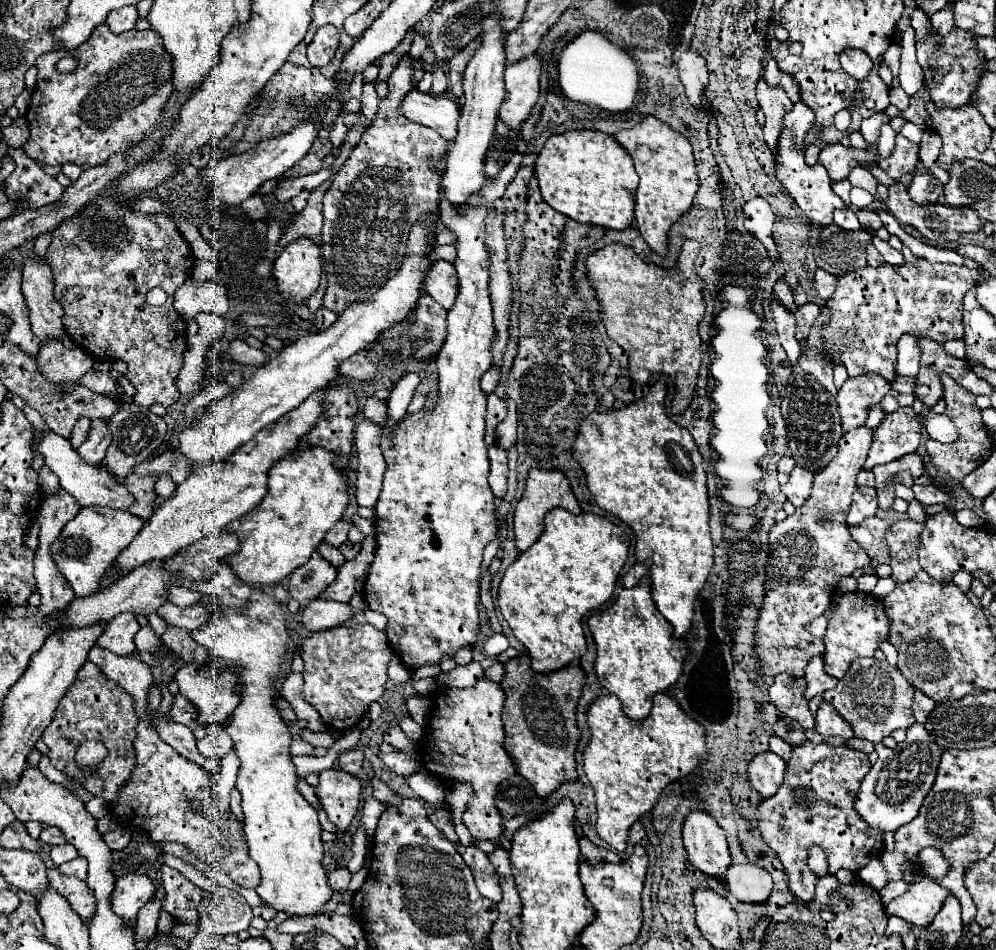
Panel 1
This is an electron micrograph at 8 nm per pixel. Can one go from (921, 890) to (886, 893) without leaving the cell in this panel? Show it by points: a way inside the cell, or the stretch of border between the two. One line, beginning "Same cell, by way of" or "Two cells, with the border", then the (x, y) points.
Two cells, with the border (885, 906), (887, 904), (890, 904), (894, 899), (900, 897), (900, 895), (903, 895), (908, 890), (909, 884)

